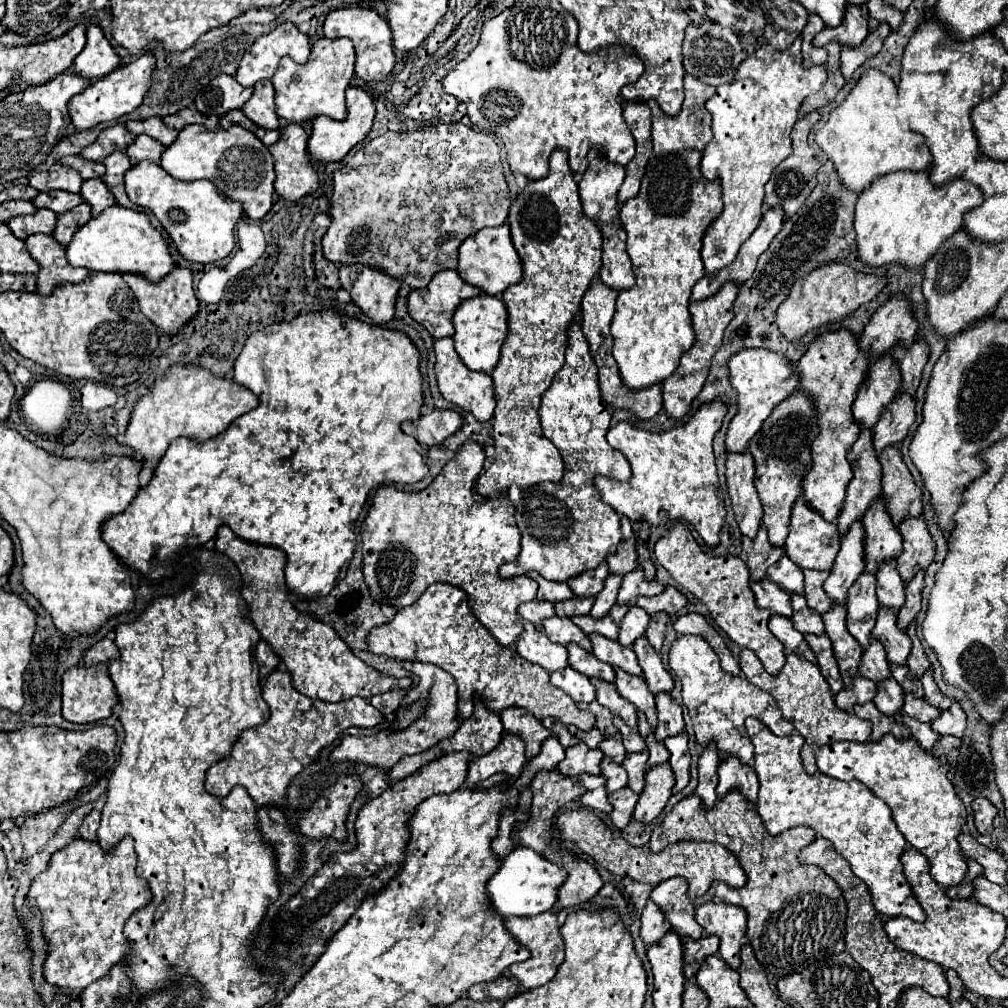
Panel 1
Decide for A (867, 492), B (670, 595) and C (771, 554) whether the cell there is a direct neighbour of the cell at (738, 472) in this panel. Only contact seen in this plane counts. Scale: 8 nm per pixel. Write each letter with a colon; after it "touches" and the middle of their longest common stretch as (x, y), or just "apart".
A: apart
B: apart
C: touches (756, 533)

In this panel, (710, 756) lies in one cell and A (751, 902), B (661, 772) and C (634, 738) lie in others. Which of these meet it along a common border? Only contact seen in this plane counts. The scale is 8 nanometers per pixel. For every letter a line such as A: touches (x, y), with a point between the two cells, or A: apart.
A: touches (702, 801)
B: apart
C: apart

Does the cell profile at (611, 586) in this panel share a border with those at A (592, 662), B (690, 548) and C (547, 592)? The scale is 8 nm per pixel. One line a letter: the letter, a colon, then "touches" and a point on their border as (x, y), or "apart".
A: apart
B: apart
C: apart

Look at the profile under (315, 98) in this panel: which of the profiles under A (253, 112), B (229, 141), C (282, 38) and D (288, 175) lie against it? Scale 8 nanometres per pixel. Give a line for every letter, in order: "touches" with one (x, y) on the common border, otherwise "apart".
A: touches (274, 99)
B: apart
C: touches (292, 60)
D: touches (291, 122)

